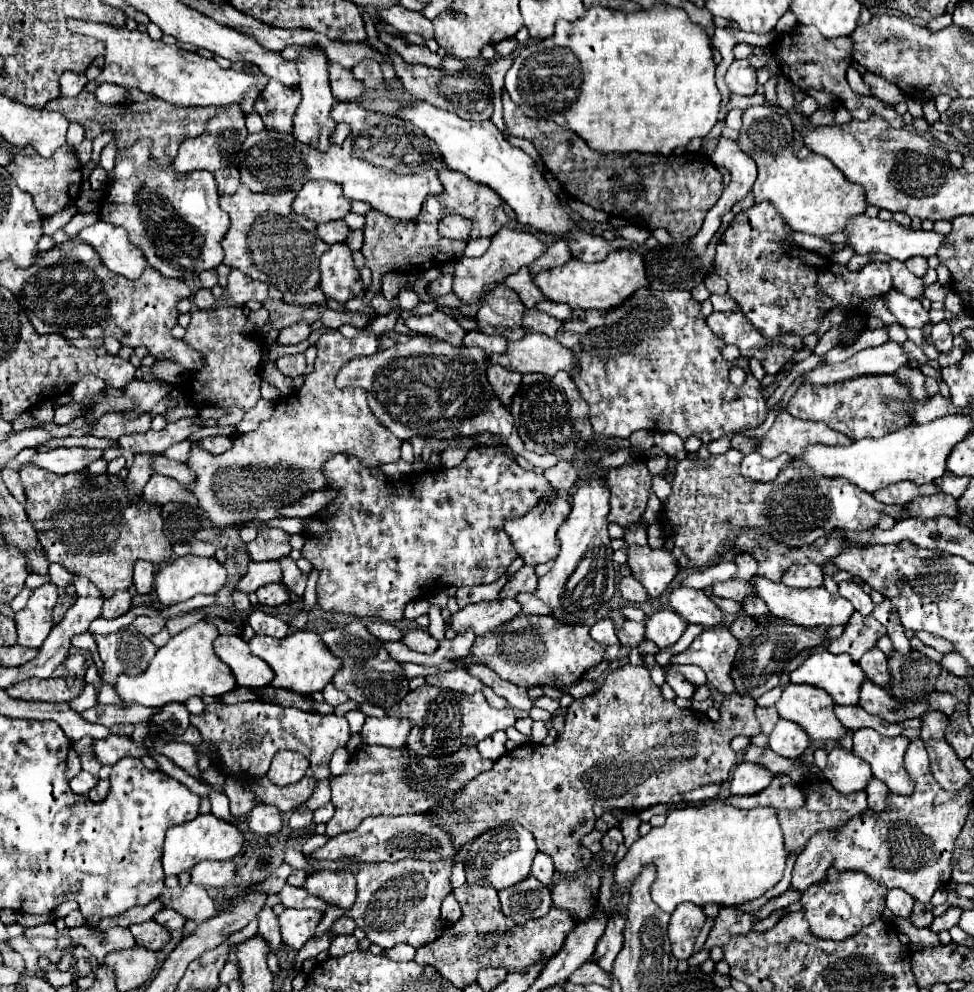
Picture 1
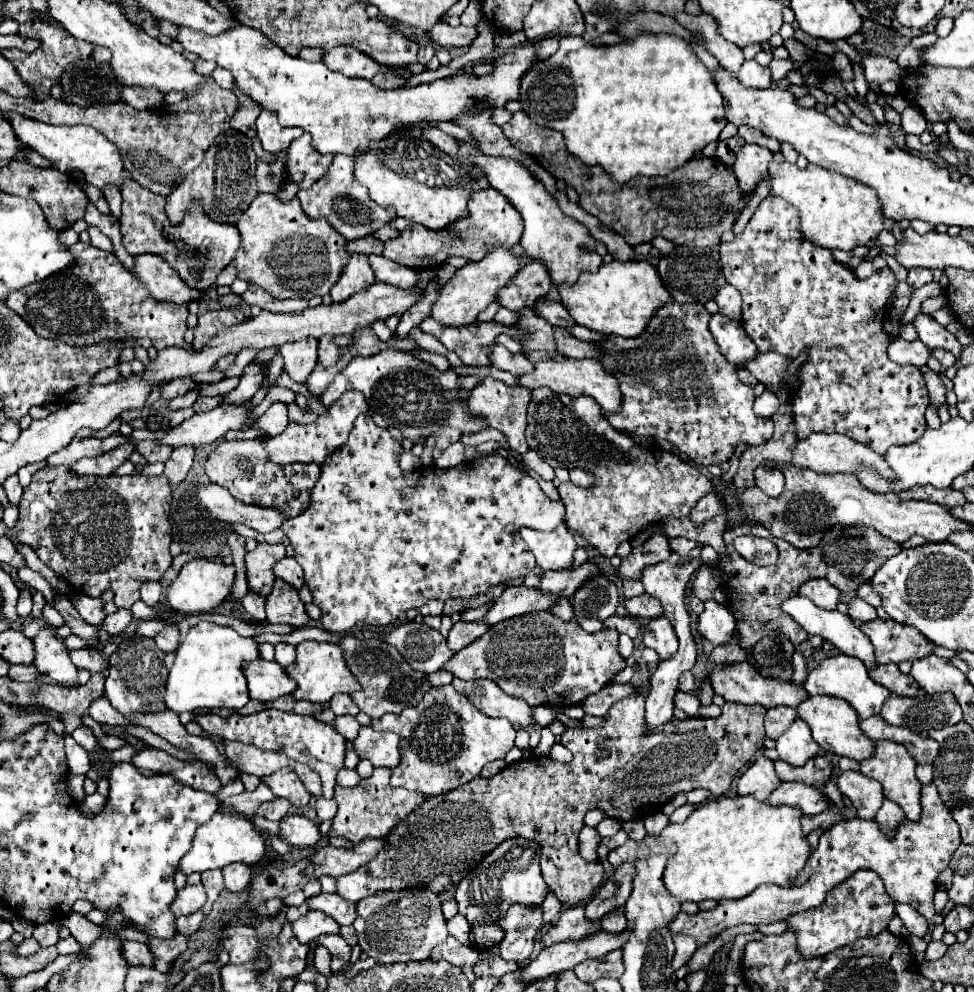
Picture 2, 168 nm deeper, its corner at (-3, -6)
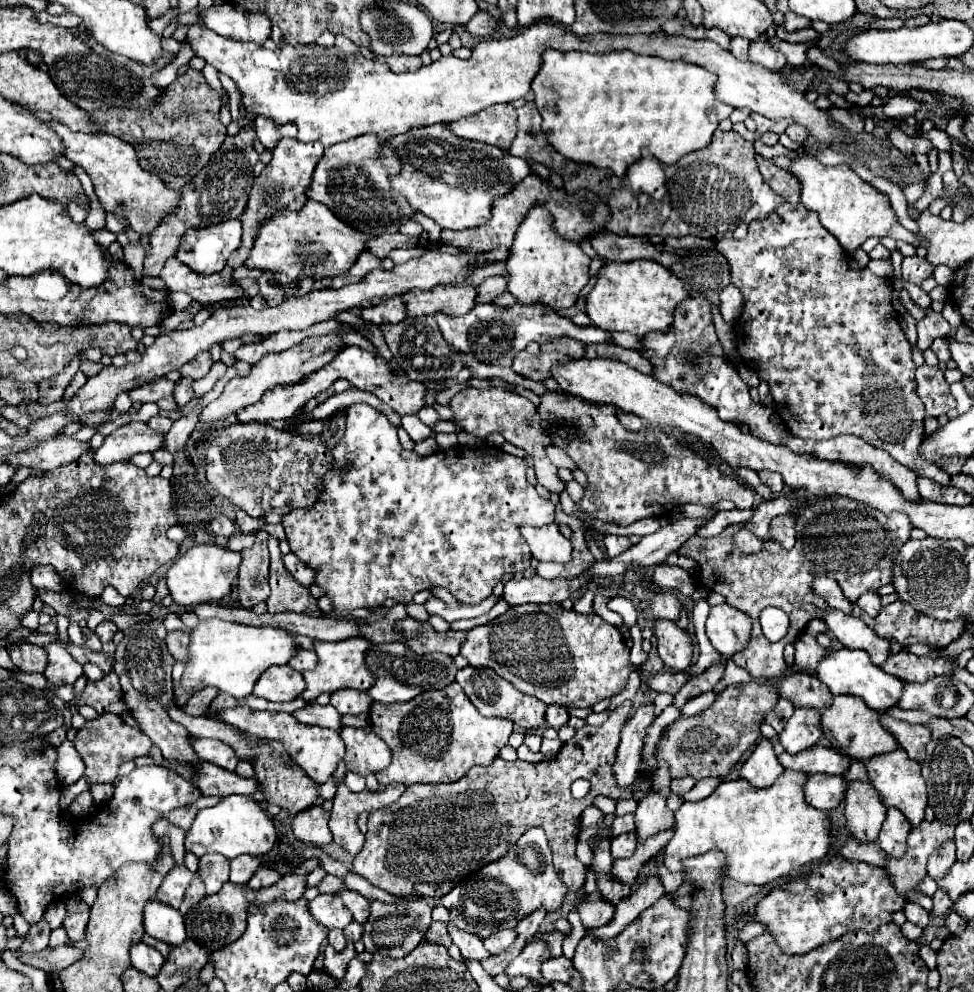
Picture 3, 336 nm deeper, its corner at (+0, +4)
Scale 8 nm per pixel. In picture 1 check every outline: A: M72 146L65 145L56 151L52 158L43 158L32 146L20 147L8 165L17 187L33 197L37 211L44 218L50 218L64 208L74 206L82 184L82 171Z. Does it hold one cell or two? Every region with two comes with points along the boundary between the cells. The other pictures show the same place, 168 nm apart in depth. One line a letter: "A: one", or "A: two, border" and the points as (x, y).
A: one

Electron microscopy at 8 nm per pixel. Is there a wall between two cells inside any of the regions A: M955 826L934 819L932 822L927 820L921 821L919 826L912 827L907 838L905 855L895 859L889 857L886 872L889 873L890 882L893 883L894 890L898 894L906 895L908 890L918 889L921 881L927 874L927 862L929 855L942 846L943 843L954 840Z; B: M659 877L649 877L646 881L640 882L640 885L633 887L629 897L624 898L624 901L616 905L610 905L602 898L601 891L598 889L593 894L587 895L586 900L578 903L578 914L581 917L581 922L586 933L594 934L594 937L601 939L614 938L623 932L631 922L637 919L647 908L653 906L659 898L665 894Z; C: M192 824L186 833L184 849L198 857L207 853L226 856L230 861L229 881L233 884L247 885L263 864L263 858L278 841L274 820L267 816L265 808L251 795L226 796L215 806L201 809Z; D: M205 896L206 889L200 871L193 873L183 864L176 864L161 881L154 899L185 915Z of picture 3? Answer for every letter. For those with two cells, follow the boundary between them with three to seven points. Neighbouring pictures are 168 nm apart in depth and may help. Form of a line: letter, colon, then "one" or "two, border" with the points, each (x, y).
A: one
B: two, border (615, 905), (614, 914), (606, 924), (586, 930)
C: two, border (262, 858), (243, 853), (229, 860)
D: two, border (194, 873), (185, 891), (178, 908)

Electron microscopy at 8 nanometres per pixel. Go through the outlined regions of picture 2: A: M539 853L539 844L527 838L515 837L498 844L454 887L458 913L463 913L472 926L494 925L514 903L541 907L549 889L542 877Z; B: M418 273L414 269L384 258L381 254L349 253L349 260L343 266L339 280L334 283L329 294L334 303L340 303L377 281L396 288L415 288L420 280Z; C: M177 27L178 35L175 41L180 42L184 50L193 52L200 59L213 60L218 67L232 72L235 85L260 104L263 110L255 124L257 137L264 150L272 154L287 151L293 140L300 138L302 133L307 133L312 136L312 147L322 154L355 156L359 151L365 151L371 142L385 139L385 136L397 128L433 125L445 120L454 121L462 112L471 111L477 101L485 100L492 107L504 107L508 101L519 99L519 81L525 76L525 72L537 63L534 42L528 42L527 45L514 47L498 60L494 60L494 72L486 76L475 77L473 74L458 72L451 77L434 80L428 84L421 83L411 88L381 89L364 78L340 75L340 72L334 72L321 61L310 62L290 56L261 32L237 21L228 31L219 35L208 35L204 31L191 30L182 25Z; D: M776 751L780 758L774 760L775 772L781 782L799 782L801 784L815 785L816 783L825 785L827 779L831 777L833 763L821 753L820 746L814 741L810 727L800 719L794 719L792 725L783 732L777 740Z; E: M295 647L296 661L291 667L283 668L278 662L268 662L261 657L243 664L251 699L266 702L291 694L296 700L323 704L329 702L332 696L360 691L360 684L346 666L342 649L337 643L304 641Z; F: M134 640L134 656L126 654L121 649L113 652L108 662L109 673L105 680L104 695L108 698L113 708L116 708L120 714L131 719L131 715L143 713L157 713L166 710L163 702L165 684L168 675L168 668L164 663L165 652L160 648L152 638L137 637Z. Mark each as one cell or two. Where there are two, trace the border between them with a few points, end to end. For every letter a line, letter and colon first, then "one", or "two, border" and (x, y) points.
A: one
B: two, border (367, 255), (367, 260), (377, 280)
C: two, border (263, 109), (272, 110), (283, 125), (298, 126), (305, 132)
D: two, border (821, 753), (816, 754), (802, 765), (797, 766), (779, 759)
E: two, border (284, 668), (284, 672), (296, 684), (291, 693)
F: one

